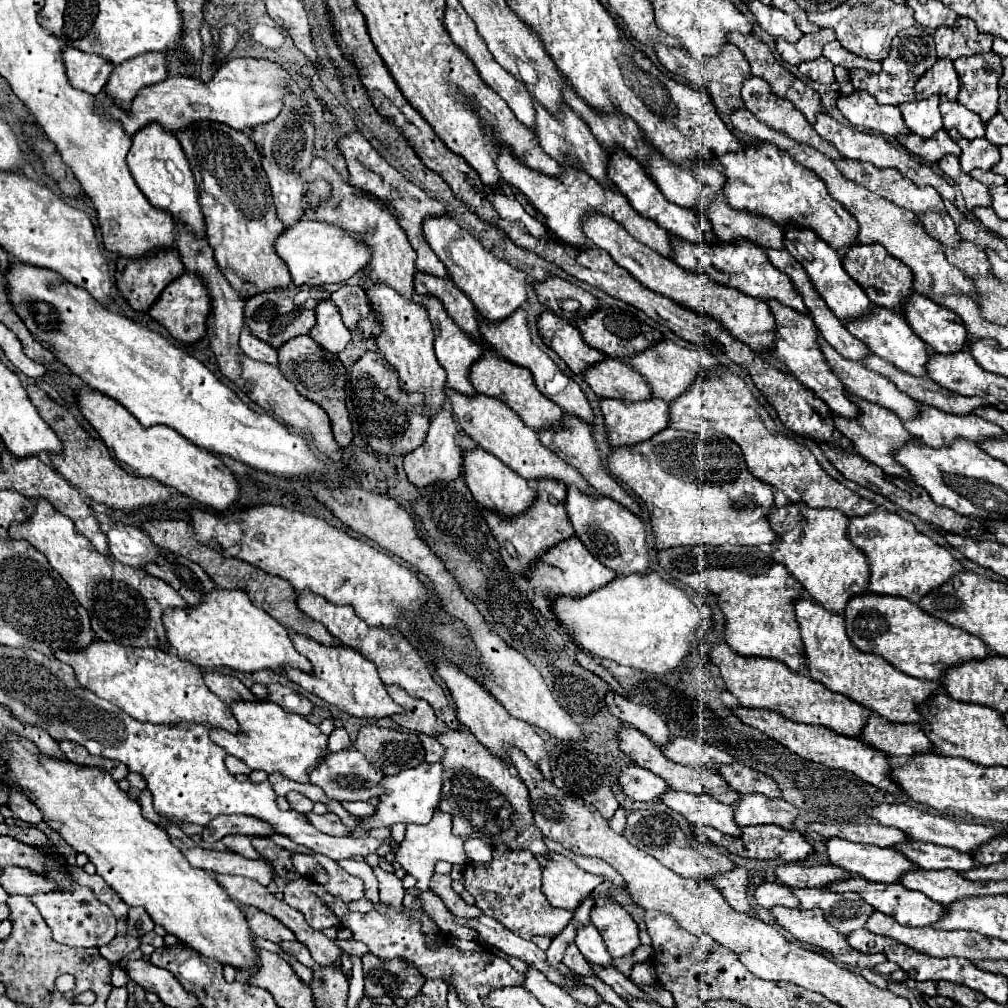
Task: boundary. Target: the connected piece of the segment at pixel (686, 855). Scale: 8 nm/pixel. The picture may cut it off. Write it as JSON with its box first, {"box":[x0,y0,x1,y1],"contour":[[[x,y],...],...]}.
{"box":[622,810,732,878],"contour":[[[632,810],[626,816],[626,828],[622,832],[626,836],[626,840],[630,844],[634,844],[636,848],[644,850],[646,854],[650,854],[652,858],[656,858],[660,864],[664,864],[666,868],[674,870],[676,874],[684,876],[684,878],[702,878],[704,874],[716,874],[716,872],[726,872],[732,864],[728,852],[724,848],[718,846],[700,846],[696,842],[690,842],[686,838],[686,834],[682,832],[682,828],[678,826],[678,822],[664,814],[664,812],[654,812],[654,810]]]}

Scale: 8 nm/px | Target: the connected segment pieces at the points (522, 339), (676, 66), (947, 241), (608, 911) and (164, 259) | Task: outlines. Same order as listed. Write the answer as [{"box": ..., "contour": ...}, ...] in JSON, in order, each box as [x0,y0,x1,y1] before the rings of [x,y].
[{"box":[478,308,558,394],"contour":[[[518,308],[518,312],[514,312],[514,316],[508,316],[508,320],[500,320],[500,322],[496,322],[496,324],[490,322],[490,320],[484,320],[482,316],[478,316],[478,318],[480,318],[480,322],[482,322],[482,324],[480,324],[482,338],[484,338],[500,356],[508,358],[510,362],[514,362],[514,364],[518,364],[518,366],[528,368],[528,370],[532,372],[532,376],[534,376],[534,382],[536,382],[538,390],[540,390],[542,394],[546,394],[544,384],[554,378],[554,372],[558,372],[558,366],[550,360],[548,354],[544,354],[544,352],[532,342],[530,332],[528,332],[528,326],[526,326],[526,314],[524,314],[524,310]]]},{"box":[660,44,752,116],"contour":[[[726,44],[726,48],[722,48],[722,56],[714,56],[714,60],[700,62],[696,58],[690,58],[682,50],[668,50],[666,54],[660,54],[660,62],[672,74],[678,74],[678,76],[686,78],[688,82],[706,88],[708,94],[710,94],[710,98],[712,98],[712,102],[714,102],[714,106],[716,106],[716,110],[720,114],[730,116],[738,108],[746,108],[744,102],[742,102],[742,98],[740,98],[740,88],[742,88],[742,82],[752,76],[752,72],[750,72],[750,64],[746,62],[744,54],[734,44]]]},{"box":[836,160,960,248],"contour":[[[838,160],[836,166],[840,168],[840,172],[848,180],[868,188],[870,192],[878,194],[880,198],[886,198],[886,200],[894,202],[898,208],[912,210],[916,214],[916,218],[924,224],[924,228],[928,228],[928,234],[936,236],[936,240],[942,242],[944,246],[956,248],[960,244],[960,236],[958,236],[958,232],[954,228],[954,222],[952,222],[950,214],[944,208],[944,200],[938,196],[938,192],[934,192],[934,188],[930,188],[930,186],[918,188],[916,184],[912,184],[904,174],[900,174],[894,168],[876,168],[874,164],[866,164],[866,162],[858,162],[858,160]]]},{"box":[590,894,640,958],"contour":[[[604,894],[594,898],[594,908],[590,912],[590,918],[598,928],[612,958],[626,956],[640,946],[636,922],[614,898]]]},{"box":[116,250,184,312],"contour":[[[160,250],[158,254],[148,256],[148,258],[142,258],[142,260],[126,260],[126,258],[120,258],[118,264],[116,264],[116,288],[118,288],[118,292],[126,298],[126,302],[134,310],[146,312],[156,302],[156,298],[160,296],[160,292],[172,280],[176,280],[182,272],[184,272],[184,268],[182,268],[178,250]]]}]

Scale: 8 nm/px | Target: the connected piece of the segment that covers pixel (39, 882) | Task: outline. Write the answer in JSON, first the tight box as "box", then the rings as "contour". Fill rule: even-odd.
{"box":[2,866,58,896],"contour":[[[6,866],[2,872],[2,888],[8,894],[22,894],[22,896],[30,896],[34,892],[50,892],[58,886],[58,882],[34,874],[26,868],[20,866]]]}

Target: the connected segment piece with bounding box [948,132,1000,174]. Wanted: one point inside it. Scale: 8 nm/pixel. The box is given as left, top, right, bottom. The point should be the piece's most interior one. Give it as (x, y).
(979, 153)

